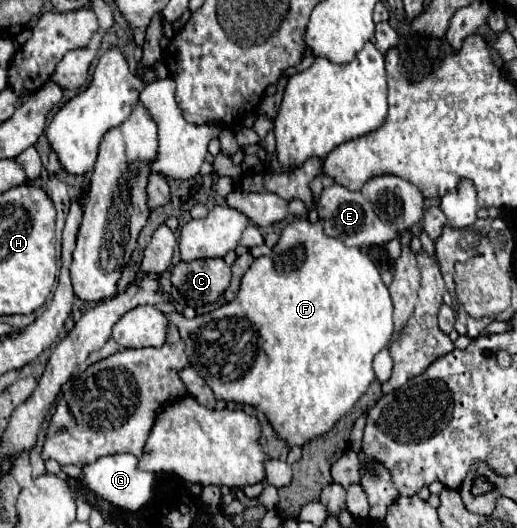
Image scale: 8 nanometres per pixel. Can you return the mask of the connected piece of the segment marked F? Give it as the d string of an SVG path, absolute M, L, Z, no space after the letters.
M303 217L291 221L283 229L277 245L273 247L273 257L259 257L259 259L253 261L249 271L243 275L241 289L239 289L235 301L225 303L223 307L219 307L211 313L205 313L205 315L197 315L193 319L185 319L181 313L169 313L167 319L169 319L169 323L179 325L179 333L185 341L185 345L187 345L185 351L187 351L187 357L191 361L191 367L195 367L197 373L205 379L205 383L211 387L215 397L223 399L223 401L247 403L247 405L253 405L255 409L263 411L267 415L267 419L271 421L271 425L275 427L277 435L283 437L291 447L293 445L303 445L303 443L327 433L357 403L357 399L367 391L367 387L375 379L375 373L371 369L373 357L381 349L389 347L389 343L393 341L393 333L395 333L393 303L391 303L391 297L389 297L389 289L383 285L381 273L379 273L377 265L373 263L373 259L367 253L363 253L359 247L347 247L339 239L329 237L323 231L323 221L321 219L317 223L311 223L309 219L303 219Z

